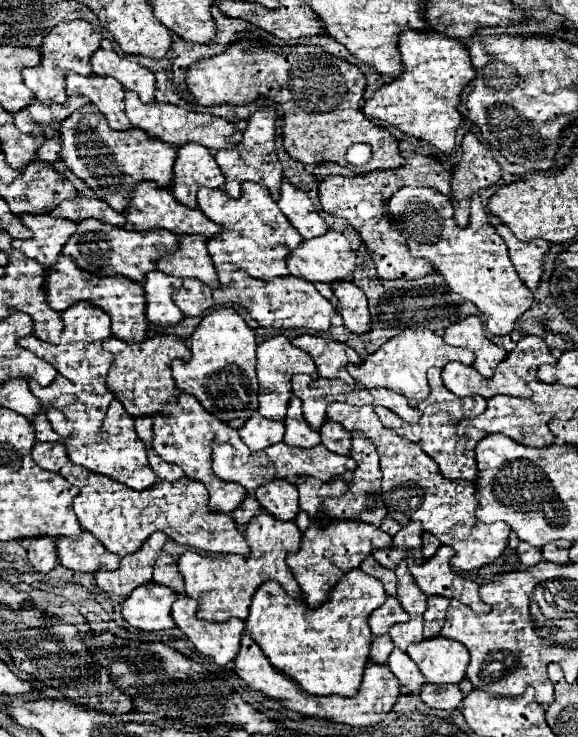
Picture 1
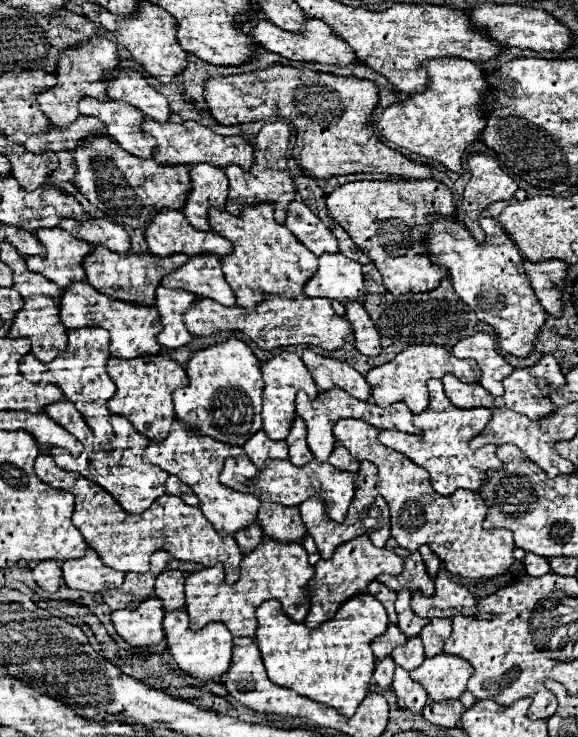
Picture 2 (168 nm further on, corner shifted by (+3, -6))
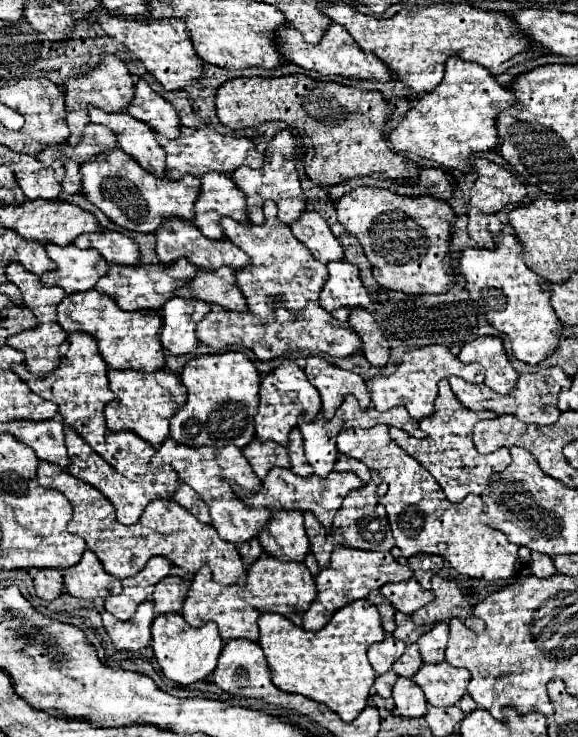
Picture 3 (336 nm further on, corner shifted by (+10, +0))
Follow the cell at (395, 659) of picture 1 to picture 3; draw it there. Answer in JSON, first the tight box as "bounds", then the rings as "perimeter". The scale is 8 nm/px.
{"bounds":[392,677,428,717],"perimeter":[[[398,677],[392,687],[392,697],[396,703],[394,715],[400,717],[422,717],[428,711],[428,703],[424,701],[422,689],[410,677]]]}

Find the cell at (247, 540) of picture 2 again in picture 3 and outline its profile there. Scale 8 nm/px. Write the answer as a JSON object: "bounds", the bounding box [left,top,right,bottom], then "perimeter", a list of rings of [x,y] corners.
{"bounds":[238,539,262,565],"perimeter":[[[250,539],[250,541],[244,541],[240,547],[238,547],[242,559],[246,565],[250,565],[250,561],[254,561],[260,553],[262,553],[262,545],[258,539]]]}

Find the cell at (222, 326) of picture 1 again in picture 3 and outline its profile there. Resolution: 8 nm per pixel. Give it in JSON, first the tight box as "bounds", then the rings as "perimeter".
{"bounds":[170,351,260,447],"perimeter":[[[242,351],[192,357],[180,371],[186,385],[186,403],[170,419],[170,435],[182,445],[236,445],[244,447],[254,439],[254,415],[258,413],[260,373]]]}

